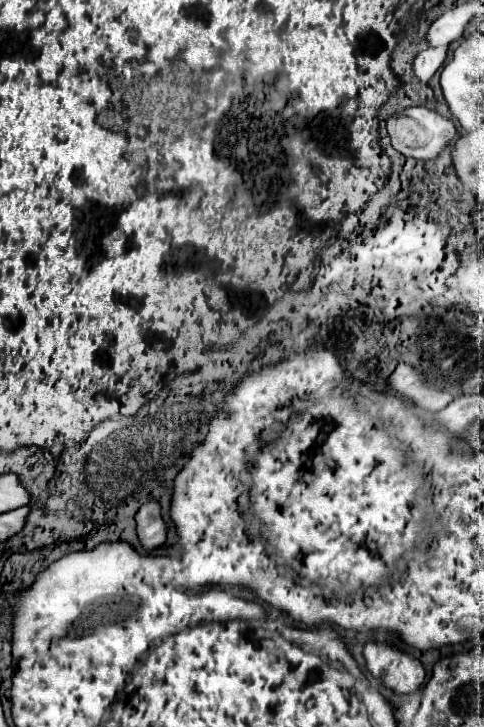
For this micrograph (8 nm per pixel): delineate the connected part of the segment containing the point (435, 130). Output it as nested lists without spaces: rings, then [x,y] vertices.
[[[409,107],[401,115],[389,117],[387,119],[387,131],[389,131],[393,147],[399,153],[403,153],[407,157],[423,159],[423,161],[437,157],[443,151],[443,147],[451,139],[455,139],[455,125],[453,125],[453,121],[443,117],[443,115],[439,115],[433,109],[427,109],[427,107]]]

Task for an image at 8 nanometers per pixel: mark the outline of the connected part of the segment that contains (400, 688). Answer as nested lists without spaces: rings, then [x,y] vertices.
[[[369,641],[363,653],[369,673],[381,677],[383,683],[397,693],[413,693],[425,679],[421,661],[391,643]]]

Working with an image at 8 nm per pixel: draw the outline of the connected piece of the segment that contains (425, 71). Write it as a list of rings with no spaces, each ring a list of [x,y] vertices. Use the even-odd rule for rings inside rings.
[[[427,47],[415,57],[415,75],[419,81],[429,81],[433,73],[445,63],[449,47]]]

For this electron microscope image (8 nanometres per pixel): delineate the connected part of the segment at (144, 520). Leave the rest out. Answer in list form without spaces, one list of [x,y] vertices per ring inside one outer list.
[[[159,501],[145,503],[137,513],[137,535],[145,549],[155,549],[165,543],[167,539],[167,523],[161,517]]]

